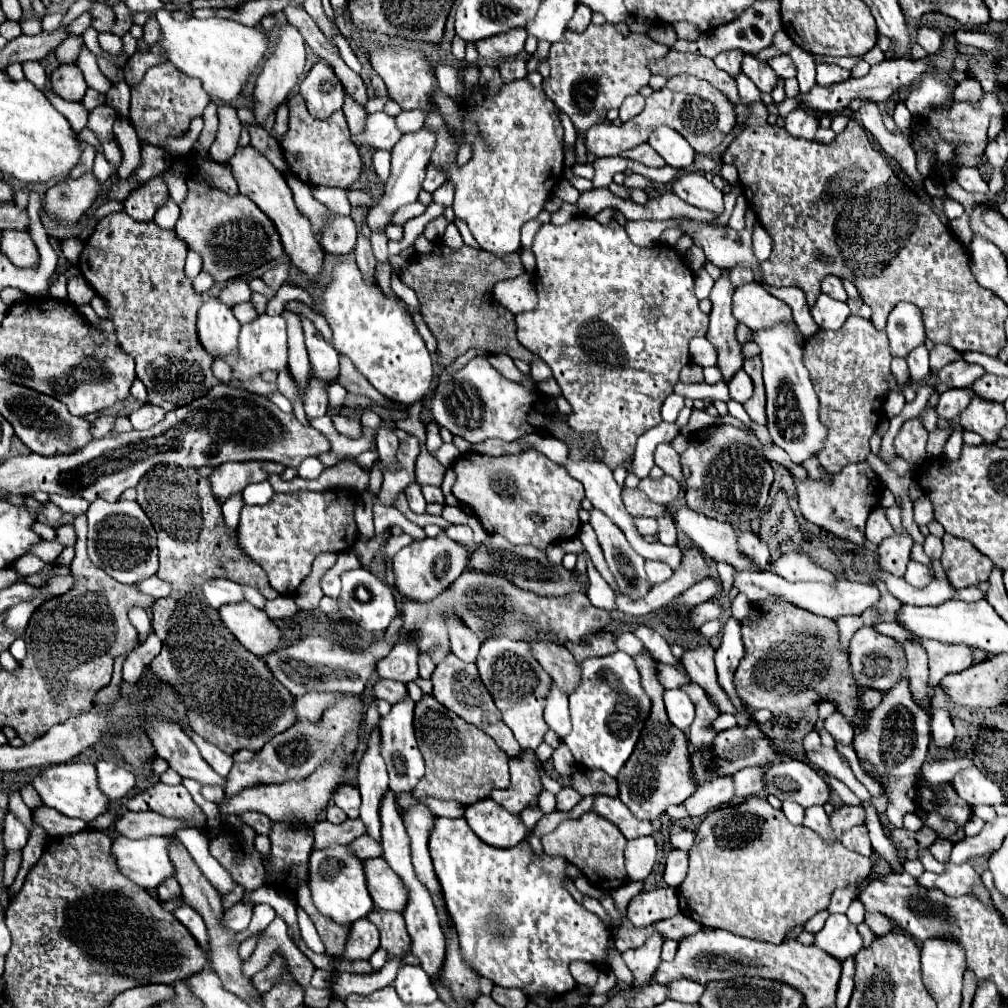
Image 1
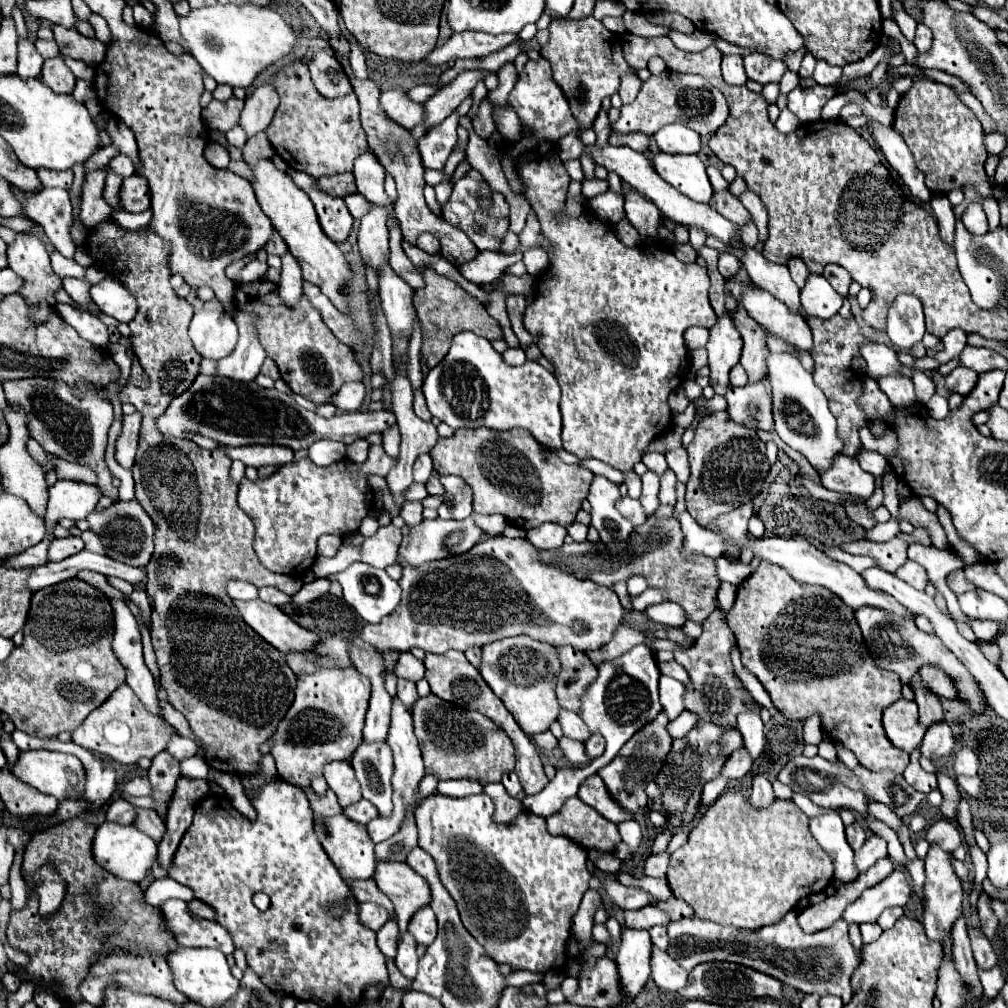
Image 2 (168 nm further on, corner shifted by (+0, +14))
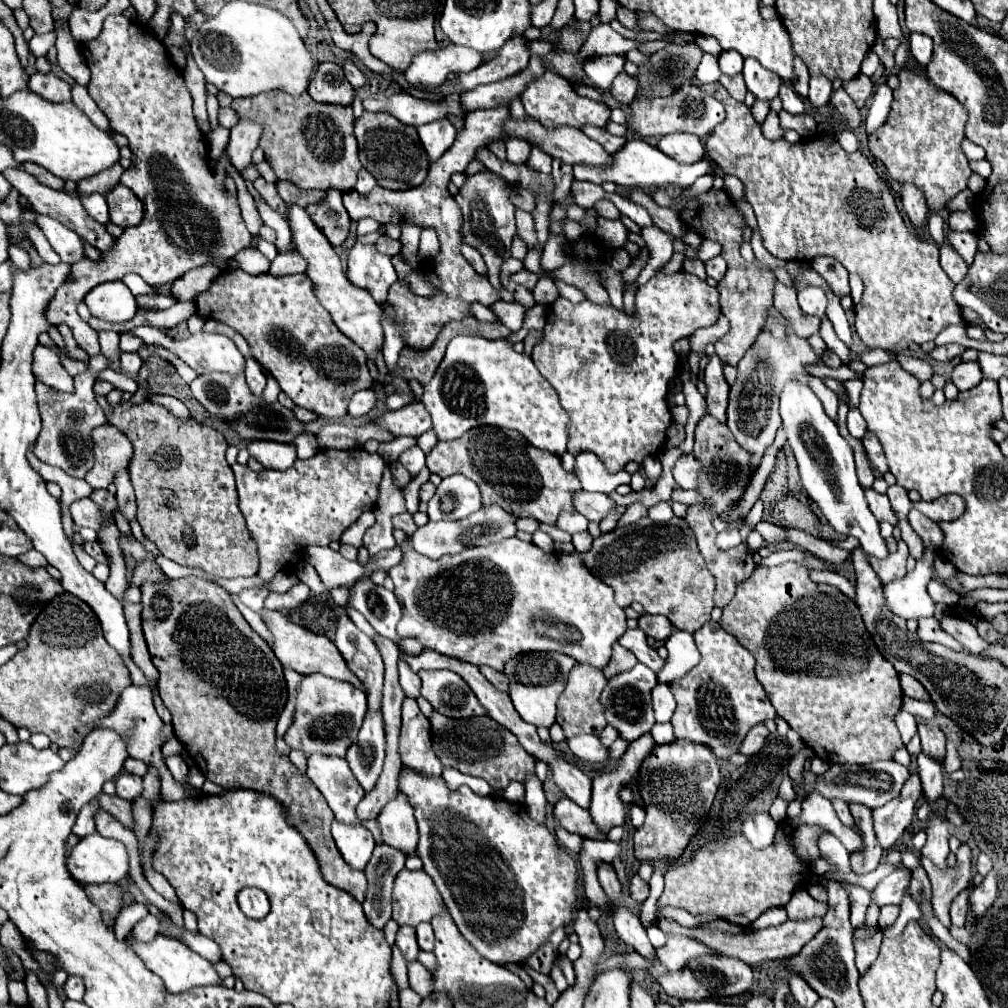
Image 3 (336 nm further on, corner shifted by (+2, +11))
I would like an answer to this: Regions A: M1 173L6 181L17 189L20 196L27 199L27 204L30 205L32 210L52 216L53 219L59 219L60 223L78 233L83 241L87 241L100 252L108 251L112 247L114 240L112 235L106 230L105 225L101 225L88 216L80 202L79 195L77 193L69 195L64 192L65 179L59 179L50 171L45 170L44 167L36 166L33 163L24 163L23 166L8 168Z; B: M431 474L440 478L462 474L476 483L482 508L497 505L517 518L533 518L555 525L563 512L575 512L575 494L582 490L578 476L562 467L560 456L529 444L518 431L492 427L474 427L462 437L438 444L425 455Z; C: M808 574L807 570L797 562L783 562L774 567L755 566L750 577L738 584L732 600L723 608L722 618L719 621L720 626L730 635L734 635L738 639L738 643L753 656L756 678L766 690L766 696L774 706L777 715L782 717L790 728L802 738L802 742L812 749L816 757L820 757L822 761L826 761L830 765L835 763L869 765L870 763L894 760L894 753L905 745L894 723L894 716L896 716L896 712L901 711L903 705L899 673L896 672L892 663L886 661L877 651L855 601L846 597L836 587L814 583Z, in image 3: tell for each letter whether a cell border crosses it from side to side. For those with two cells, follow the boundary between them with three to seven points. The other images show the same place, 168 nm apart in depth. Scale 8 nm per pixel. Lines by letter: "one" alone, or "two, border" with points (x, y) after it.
A: two, border (22, 167), (39, 182), (51, 188), (62, 190)
B: one
C: one

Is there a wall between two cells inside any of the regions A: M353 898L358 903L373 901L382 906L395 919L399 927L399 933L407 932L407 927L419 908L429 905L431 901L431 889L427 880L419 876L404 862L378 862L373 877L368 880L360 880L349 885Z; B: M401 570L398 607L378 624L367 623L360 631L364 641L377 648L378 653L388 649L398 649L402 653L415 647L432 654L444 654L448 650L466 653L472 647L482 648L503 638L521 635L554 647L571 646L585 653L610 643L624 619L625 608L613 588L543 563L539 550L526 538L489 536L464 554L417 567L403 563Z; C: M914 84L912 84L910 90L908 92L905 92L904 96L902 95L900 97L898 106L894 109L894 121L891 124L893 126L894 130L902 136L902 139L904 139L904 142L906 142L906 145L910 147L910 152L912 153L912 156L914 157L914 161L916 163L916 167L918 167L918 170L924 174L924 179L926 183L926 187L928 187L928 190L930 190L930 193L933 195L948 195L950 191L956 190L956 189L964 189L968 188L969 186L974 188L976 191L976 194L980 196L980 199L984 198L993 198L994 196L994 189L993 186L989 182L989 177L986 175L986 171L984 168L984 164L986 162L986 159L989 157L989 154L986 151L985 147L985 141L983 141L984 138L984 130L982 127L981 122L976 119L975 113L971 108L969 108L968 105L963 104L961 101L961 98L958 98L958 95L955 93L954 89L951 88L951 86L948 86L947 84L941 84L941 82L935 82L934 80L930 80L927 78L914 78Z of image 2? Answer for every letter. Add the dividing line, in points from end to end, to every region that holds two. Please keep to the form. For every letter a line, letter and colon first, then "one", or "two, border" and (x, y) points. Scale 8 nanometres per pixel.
A: two, border (373, 876), (377, 887), (392, 904), (395, 918)
B: one
C: one

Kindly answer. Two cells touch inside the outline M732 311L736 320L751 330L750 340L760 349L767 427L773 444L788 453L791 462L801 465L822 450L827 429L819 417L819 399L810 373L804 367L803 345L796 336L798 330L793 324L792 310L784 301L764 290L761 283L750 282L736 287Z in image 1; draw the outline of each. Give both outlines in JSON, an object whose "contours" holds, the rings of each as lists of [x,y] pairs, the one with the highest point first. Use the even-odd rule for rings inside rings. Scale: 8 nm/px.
{"contours":[[[[759,282],[736,287],[732,311],[736,320],[751,331],[766,329],[781,321],[793,324],[792,310],[788,305],[769,294]]],[[[781,321],[766,329],[751,331],[750,340],[760,349],[768,432],[773,444],[788,453],[791,462],[801,465],[822,450],[827,429],[819,417],[818,395],[810,373],[804,367],[803,345],[799,343],[797,331],[794,324],[783,324]]]]}

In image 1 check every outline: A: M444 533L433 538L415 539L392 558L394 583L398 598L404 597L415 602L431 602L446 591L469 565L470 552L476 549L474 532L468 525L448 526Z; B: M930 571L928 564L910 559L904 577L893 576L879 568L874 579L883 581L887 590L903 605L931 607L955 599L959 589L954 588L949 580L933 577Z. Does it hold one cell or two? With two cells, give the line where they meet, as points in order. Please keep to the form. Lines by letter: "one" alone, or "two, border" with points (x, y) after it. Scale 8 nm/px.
A: two, border (444, 533), (454, 541), (463, 544), (470, 551)
B: two, border (933, 578), (923, 587), (915, 587), (903, 579)

